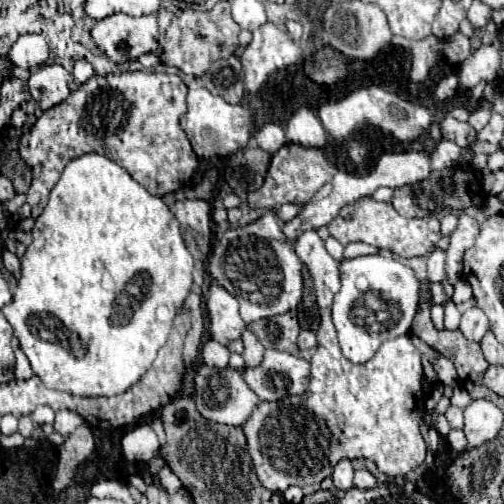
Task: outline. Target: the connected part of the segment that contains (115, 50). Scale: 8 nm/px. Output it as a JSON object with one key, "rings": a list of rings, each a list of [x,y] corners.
{"rings":[[[115,13],[97,21],[91,29],[91,37],[111,61],[125,63],[157,49],[157,15],[151,13],[143,17],[131,17],[125,13]]]}

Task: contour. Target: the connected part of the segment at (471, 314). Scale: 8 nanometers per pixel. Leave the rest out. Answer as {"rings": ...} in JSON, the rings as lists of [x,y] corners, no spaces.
{"rings":[[[479,307],[467,309],[467,311],[463,313],[463,319],[461,319],[461,327],[459,327],[459,331],[461,331],[469,341],[481,341],[483,335],[489,331],[487,315],[485,315]]]}

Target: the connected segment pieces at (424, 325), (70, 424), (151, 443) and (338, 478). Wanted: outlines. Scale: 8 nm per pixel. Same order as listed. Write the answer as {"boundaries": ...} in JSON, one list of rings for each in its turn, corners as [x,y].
{"boundaries":[[[[425,293],[425,299],[421,301],[421,309],[417,311],[411,333],[417,335],[427,345],[435,347],[435,351],[439,351],[443,355],[443,331],[435,331],[435,327],[431,323],[431,317],[429,317],[429,293]]],[[[59,411],[57,417],[55,417],[55,423],[53,423],[53,429],[55,429],[57,433],[61,433],[63,437],[67,437],[67,435],[71,435],[71,433],[75,431],[75,427],[77,427],[81,421],[83,421],[81,415],[77,415],[77,413],[73,413],[73,411]]],[[[141,423],[125,433],[121,447],[123,447],[123,455],[127,461],[147,463],[151,457],[159,453],[159,439],[155,431],[151,429],[151,425]]],[[[341,459],[335,465],[333,483],[339,491],[349,491],[353,487],[353,463],[349,459]]]]}

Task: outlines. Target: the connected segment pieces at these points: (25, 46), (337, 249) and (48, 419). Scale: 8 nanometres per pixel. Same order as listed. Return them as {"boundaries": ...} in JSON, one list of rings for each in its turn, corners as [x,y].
{"boundaries":[[[[21,35],[9,49],[9,59],[21,69],[35,69],[49,57],[49,47],[41,35]]],[[[329,237],[329,239],[325,241],[325,247],[327,247],[327,251],[331,253],[333,259],[337,259],[337,261],[345,261],[345,257],[343,257],[343,249],[345,249],[345,247],[343,247],[337,239]]],[[[37,407],[37,409],[31,413],[31,417],[33,417],[33,421],[39,423],[39,425],[43,425],[43,423],[51,425],[51,423],[53,423],[53,417],[55,417],[55,411],[53,411],[51,407]]]]}

